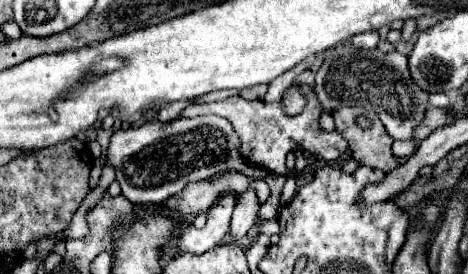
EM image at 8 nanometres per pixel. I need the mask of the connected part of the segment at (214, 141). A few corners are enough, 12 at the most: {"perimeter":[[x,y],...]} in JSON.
{"perimeter":[[216,114],[154,118],[114,132],[106,162],[122,196],[160,204],[186,184],[236,170],[242,156]]}

